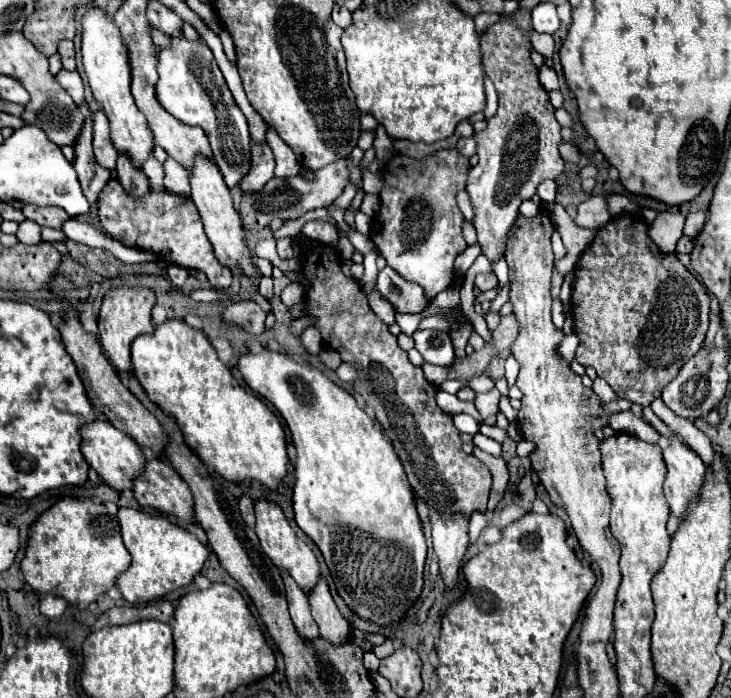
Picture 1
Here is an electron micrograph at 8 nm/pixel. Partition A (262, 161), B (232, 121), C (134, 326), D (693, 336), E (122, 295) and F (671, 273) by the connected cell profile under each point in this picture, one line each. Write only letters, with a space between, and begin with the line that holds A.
A
B
C E
D F

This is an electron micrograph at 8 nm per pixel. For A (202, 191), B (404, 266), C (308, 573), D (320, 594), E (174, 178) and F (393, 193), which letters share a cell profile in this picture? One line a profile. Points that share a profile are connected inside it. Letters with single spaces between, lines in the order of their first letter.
A
B F
C
D
E

